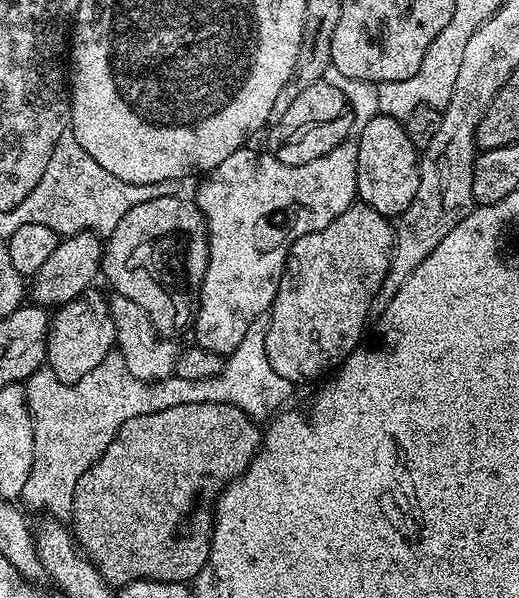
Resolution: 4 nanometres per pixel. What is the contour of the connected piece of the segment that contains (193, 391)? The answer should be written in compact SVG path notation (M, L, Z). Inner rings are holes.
M112 351L86 378L76 384L63 384L51 368L41 366L26 381L28 409L34 426L34 462L30 478L26 478L23 503L41 508L49 517L64 518L74 506L74 490L78 478L110 446L118 430L130 418L154 414L170 406L188 404L193 398L203 398L211 404L229 404L253 418L271 417L289 403L284 392L224 392L224 384L215 380L181 380L169 378L163 382L149 382L134 378L126 368L119 351Z

